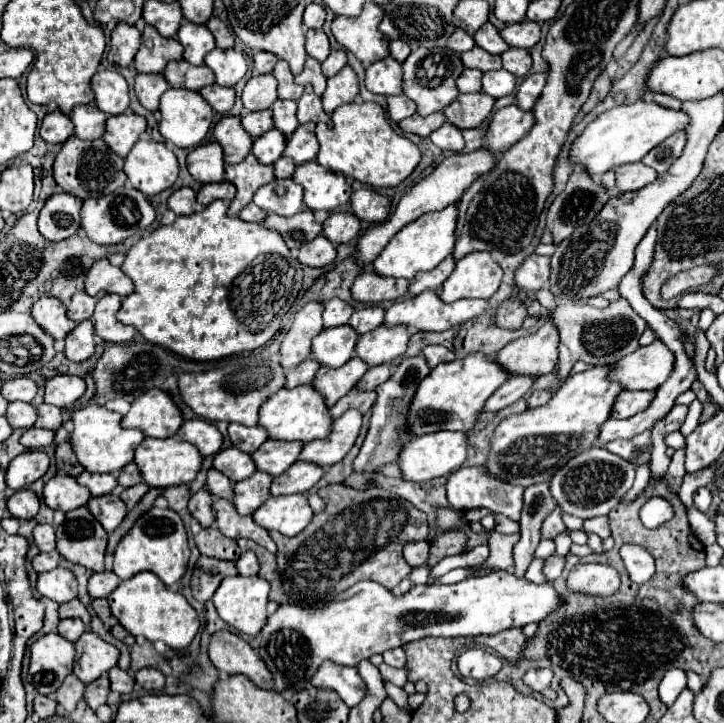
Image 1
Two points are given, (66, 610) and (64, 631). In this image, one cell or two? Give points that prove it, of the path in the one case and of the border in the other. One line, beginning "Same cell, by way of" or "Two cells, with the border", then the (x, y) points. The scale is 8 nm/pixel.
Two cells, with the border (60, 620), (68, 618), (80, 619), (86, 625), (87, 629)

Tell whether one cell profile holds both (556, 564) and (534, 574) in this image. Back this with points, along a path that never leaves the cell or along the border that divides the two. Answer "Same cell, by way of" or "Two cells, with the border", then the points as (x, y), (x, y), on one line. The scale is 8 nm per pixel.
Two cells, with the border (544, 561), (544, 572), (547, 576), (547, 579), (551, 583)

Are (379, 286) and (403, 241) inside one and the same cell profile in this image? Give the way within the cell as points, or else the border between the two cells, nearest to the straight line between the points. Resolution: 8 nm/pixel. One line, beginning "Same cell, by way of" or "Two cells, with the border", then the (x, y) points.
Two cells, with the border (371, 267), (379, 275), (385, 277), (398, 277), (402, 278), (402, 280), (410, 280)

